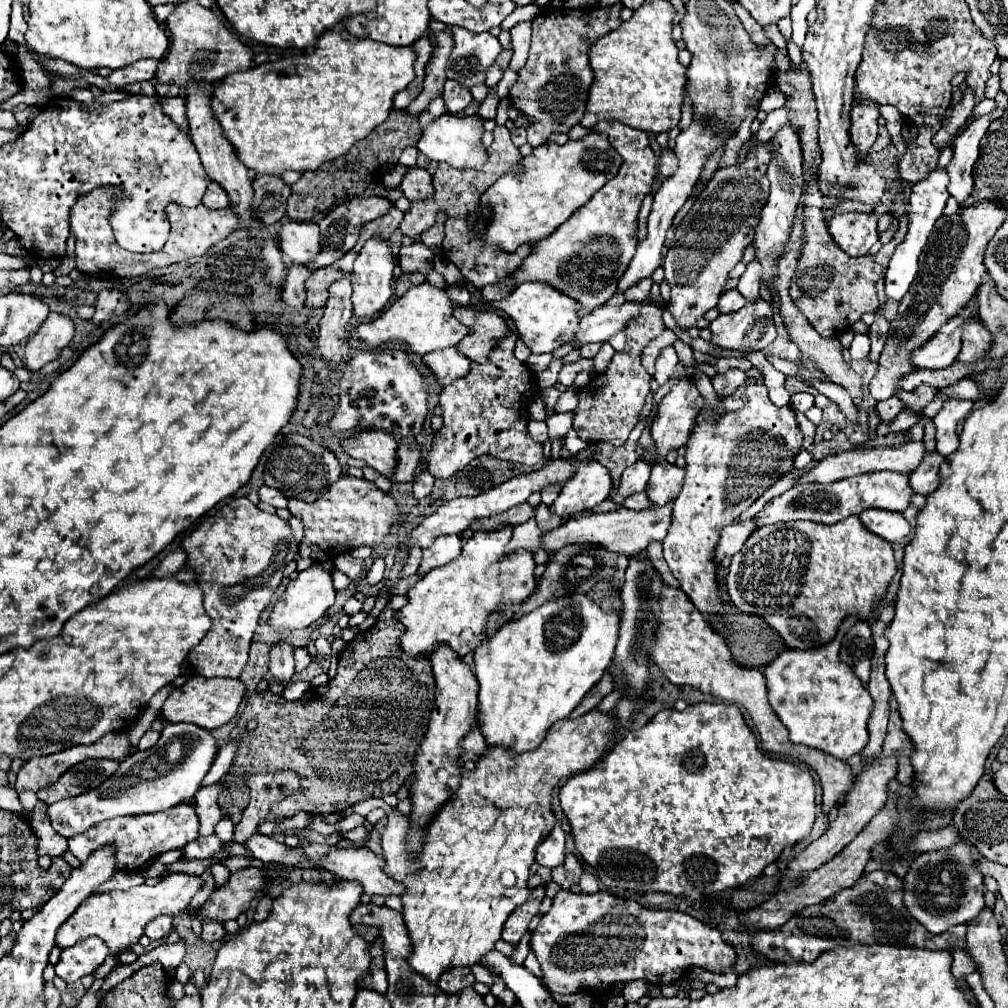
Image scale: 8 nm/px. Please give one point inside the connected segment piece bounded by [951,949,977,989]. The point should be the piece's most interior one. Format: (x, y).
(962, 965)

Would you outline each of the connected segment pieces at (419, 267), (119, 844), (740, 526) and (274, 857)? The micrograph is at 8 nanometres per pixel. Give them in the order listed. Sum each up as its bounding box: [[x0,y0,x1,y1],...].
[[399,243,433,275],[69,803,199,871],[713,519,755,565],[243,833,315,867]]

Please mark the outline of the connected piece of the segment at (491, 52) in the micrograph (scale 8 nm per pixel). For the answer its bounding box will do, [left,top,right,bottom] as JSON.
[447,27,503,89]

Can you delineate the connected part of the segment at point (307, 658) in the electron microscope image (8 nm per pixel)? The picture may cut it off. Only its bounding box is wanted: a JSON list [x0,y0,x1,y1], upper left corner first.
[295,647,311,671]

